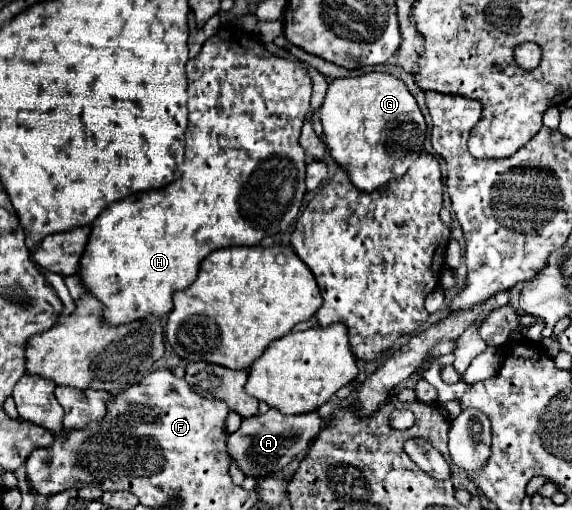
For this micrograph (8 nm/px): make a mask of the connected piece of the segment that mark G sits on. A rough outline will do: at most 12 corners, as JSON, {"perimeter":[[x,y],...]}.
{"perimeter":[[402,80],[328,86],[322,142],[360,192],[404,176],[424,116]]}

